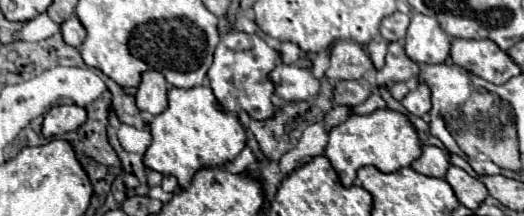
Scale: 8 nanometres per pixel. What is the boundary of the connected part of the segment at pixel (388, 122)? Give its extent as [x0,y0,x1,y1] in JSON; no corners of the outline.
[324,109,422,187]

